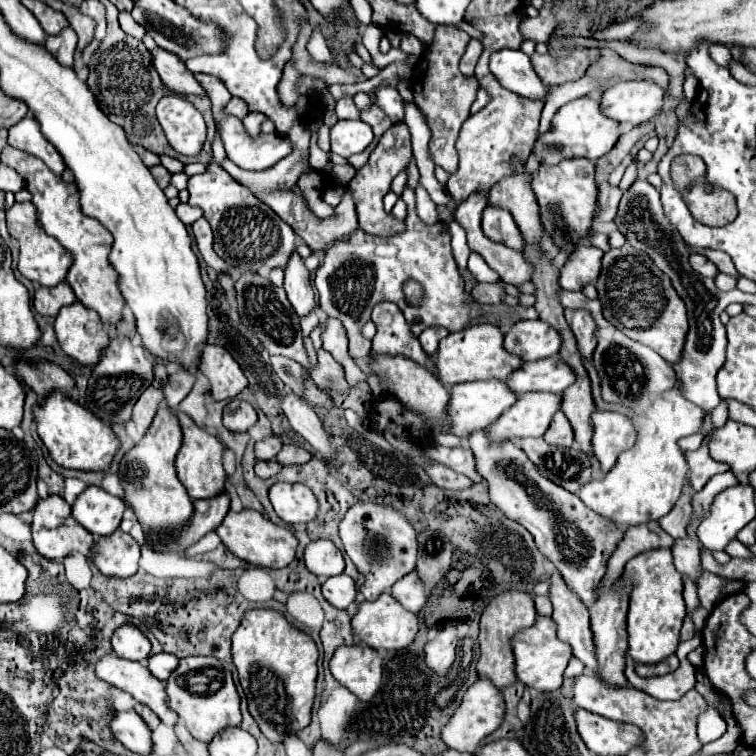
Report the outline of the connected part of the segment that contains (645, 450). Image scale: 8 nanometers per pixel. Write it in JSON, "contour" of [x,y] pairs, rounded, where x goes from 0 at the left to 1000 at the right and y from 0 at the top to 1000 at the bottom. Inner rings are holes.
{"contour":[[[743,382],[741,401],[751,409],[780,411],[788,425],[791,459],[783,478],[794,496],[799,530],[823,533],[841,541],[841,552],[836,554],[844,570],[841,589],[825,597],[817,604],[815,615],[799,631],[775,639],[767,647],[765,657],[780,673],[786,673],[796,684],[815,689],[823,697],[870,689],[894,668],[910,628],[910,612],[902,594],[897,591],[897,581],[926,570],[931,544],[905,528],[905,522],[897,517],[897,499],[889,491],[886,480],[876,478],[876,472],[868,470],[862,462],[828,446],[817,433],[796,419],[794,398],[775,396],[775,390],[767,385]]]}

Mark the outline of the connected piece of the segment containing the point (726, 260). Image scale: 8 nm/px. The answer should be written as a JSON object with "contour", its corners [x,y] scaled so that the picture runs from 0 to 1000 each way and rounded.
{"contour":[[[929,329],[929,337],[934,337],[942,348],[947,348],[950,351],[950,356],[955,358],[955,361],[960,361],[960,364],[968,364],[971,369],[976,369],[979,366],[979,361],[971,356],[971,348],[966,345],[966,340],[960,337],[960,335],[955,335],[955,332],[939,332],[939,329]]]}

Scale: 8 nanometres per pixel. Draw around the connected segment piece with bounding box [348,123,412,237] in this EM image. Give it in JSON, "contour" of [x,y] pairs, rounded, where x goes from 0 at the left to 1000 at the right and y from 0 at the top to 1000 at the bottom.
{"contour":[[[534,163],[519,165],[505,184],[500,187],[497,197],[492,200],[487,216],[471,226],[468,237],[460,242],[460,250],[466,255],[466,263],[471,269],[471,284],[474,284],[474,295],[476,303],[481,303],[489,311],[497,313],[516,313],[516,311],[526,311],[534,306],[534,292],[526,292],[519,287],[519,282],[511,282],[505,274],[505,261],[516,253],[516,242],[519,237],[537,224],[540,213],[545,208],[545,194],[542,194],[542,176],[540,168]]]}

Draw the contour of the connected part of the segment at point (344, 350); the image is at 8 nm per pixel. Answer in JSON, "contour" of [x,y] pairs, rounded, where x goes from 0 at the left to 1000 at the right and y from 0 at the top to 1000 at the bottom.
{"contour":[[[431,422],[429,425],[429,438],[426,438],[426,459],[442,470],[447,480],[455,483],[455,488],[463,483],[460,472],[460,456],[458,456],[458,438],[447,422]]]}

